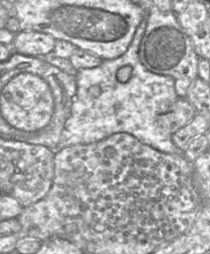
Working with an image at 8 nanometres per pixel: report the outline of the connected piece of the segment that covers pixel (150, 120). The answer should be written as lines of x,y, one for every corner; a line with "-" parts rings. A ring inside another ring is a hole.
147,16
138,26
123,55
104,60
95,68
80,69
75,74
77,92
70,115
60,135
58,149
99,142
116,133
127,133
141,143
167,154
183,154
172,141
172,133
160,125
160,114
180,98
175,79
146,69
139,58
139,44
145,33

